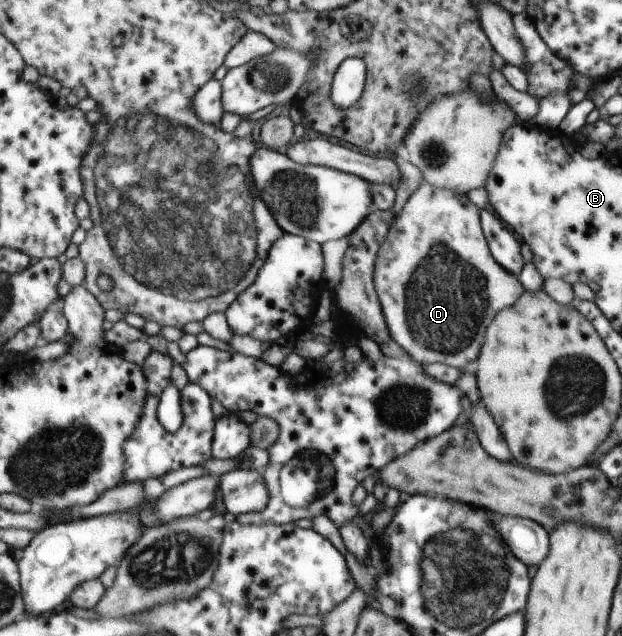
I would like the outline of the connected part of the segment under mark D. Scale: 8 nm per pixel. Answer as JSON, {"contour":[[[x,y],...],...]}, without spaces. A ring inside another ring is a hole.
{"contour":[[[427,181],[409,198],[401,214],[394,218],[388,239],[382,244],[382,248],[378,254],[374,281],[376,282],[376,288],[387,324],[389,324],[389,328],[391,328],[391,336],[395,338],[395,342],[401,344],[401,347],[407,354],[413,356],[415,361],[418,361],[422,365],[439,363],[460,370],[465,370],[465,364],[467,364],[467,362],[475,361],[475,356],[478,356],[478,352],[482,348],[481,342],[483,342],[486,328],[493,322],[494,316],[497,315],[502,308],[510,307],[525,291],[523,284],[520,283],[519,276],[504,269],[494,257],[491,256],[488,244],[483,240],[483,234],[481,234],[481,228],[479,228],[479,212],[477,212],[477,207],[467,198],[467,195],[431,186],[431,183]]]}

